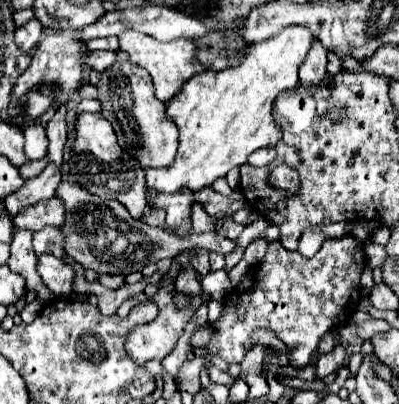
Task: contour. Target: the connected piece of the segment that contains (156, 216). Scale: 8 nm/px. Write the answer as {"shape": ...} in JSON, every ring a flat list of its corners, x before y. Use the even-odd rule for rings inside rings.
{"shape":[[149,202,149,214,141,216,141,220,145,220,149,226,163,227,165,225,165,216,164,210,155,208,153,202]]}

